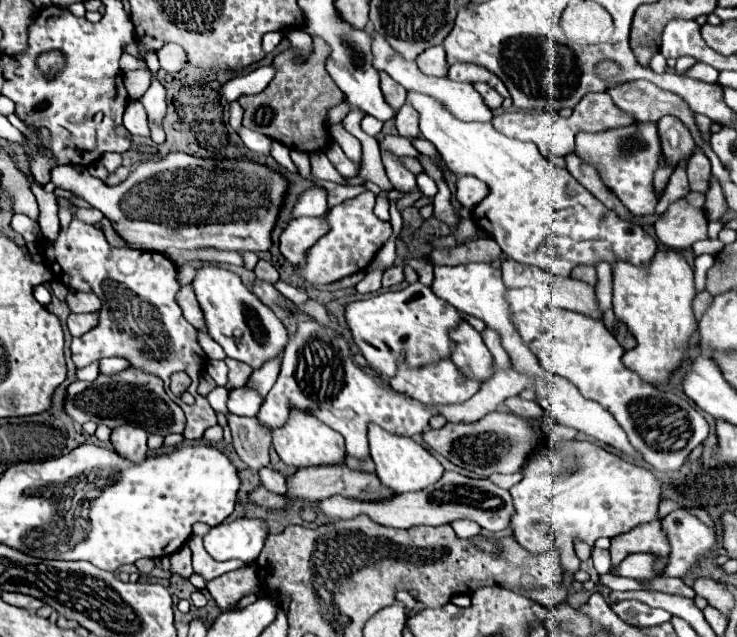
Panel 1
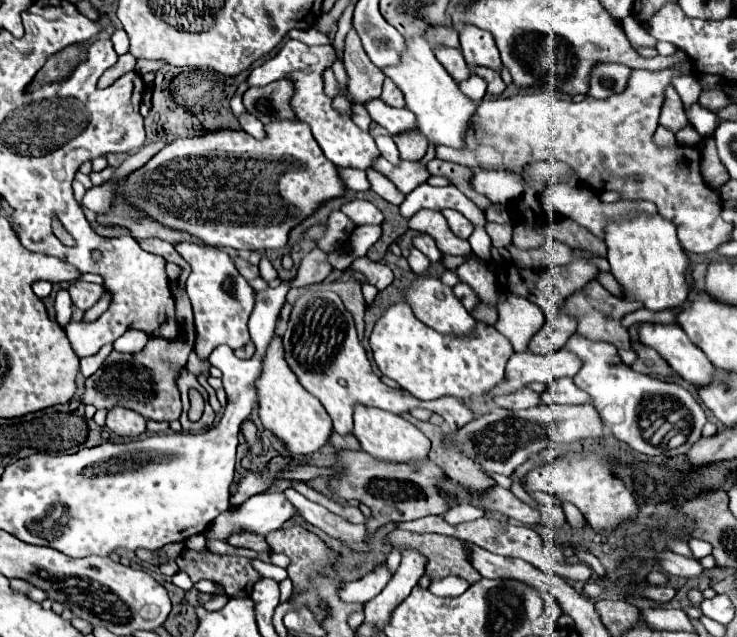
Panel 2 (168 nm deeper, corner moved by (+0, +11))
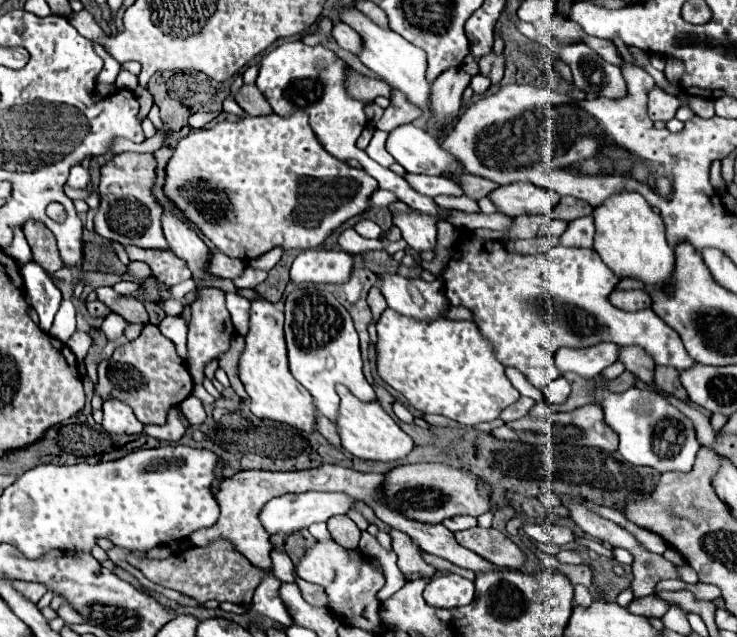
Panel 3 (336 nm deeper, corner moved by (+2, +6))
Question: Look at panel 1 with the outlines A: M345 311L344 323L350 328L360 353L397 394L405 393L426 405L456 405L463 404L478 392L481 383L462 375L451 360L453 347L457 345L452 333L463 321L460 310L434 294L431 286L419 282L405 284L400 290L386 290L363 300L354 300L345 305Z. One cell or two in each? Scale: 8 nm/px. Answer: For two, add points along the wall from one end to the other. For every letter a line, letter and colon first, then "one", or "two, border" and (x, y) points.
A: two, border (450, 359), (413, 368), (409, 368), (401, 361), (396, 373), (387, 379)

